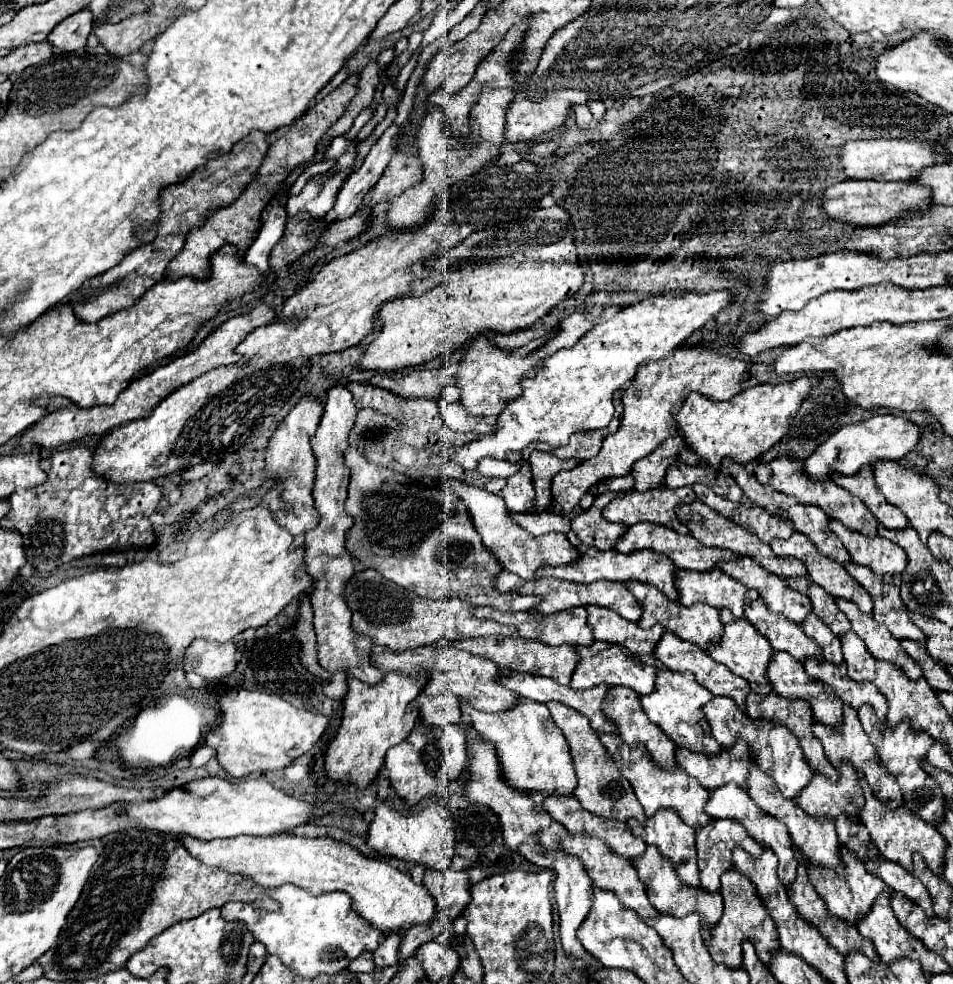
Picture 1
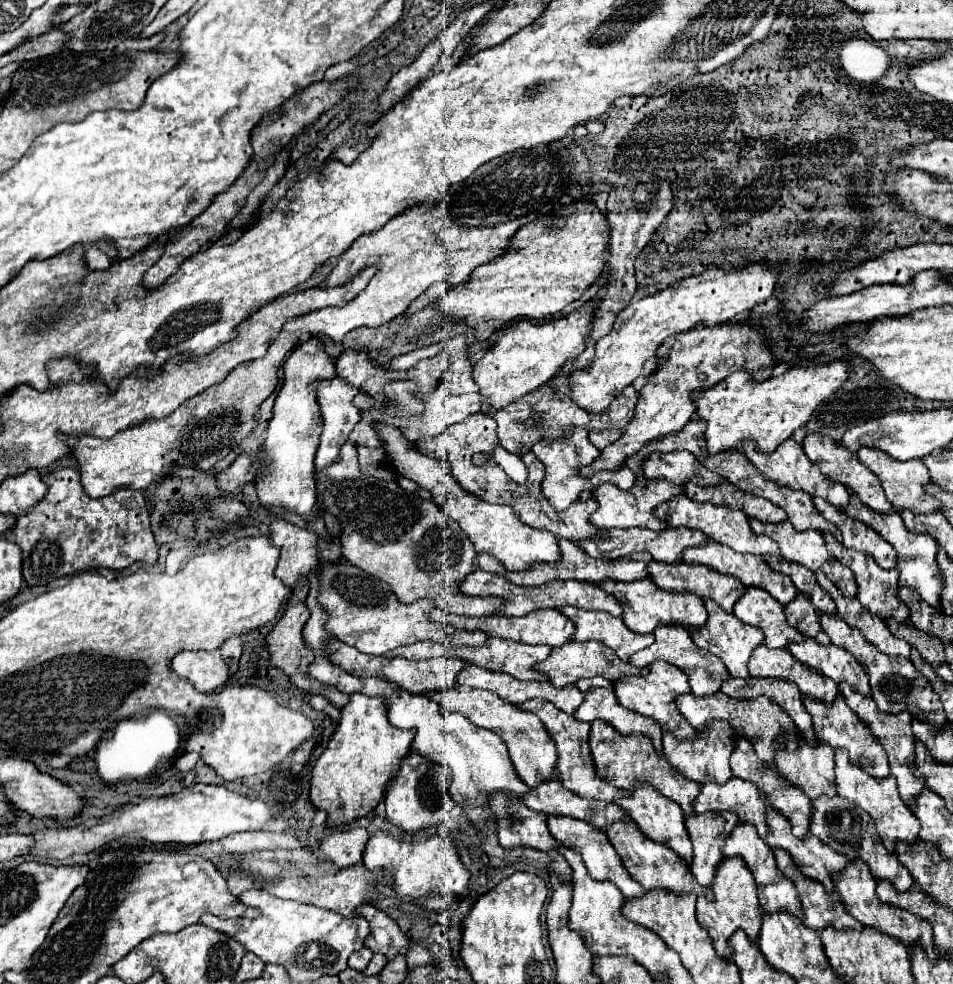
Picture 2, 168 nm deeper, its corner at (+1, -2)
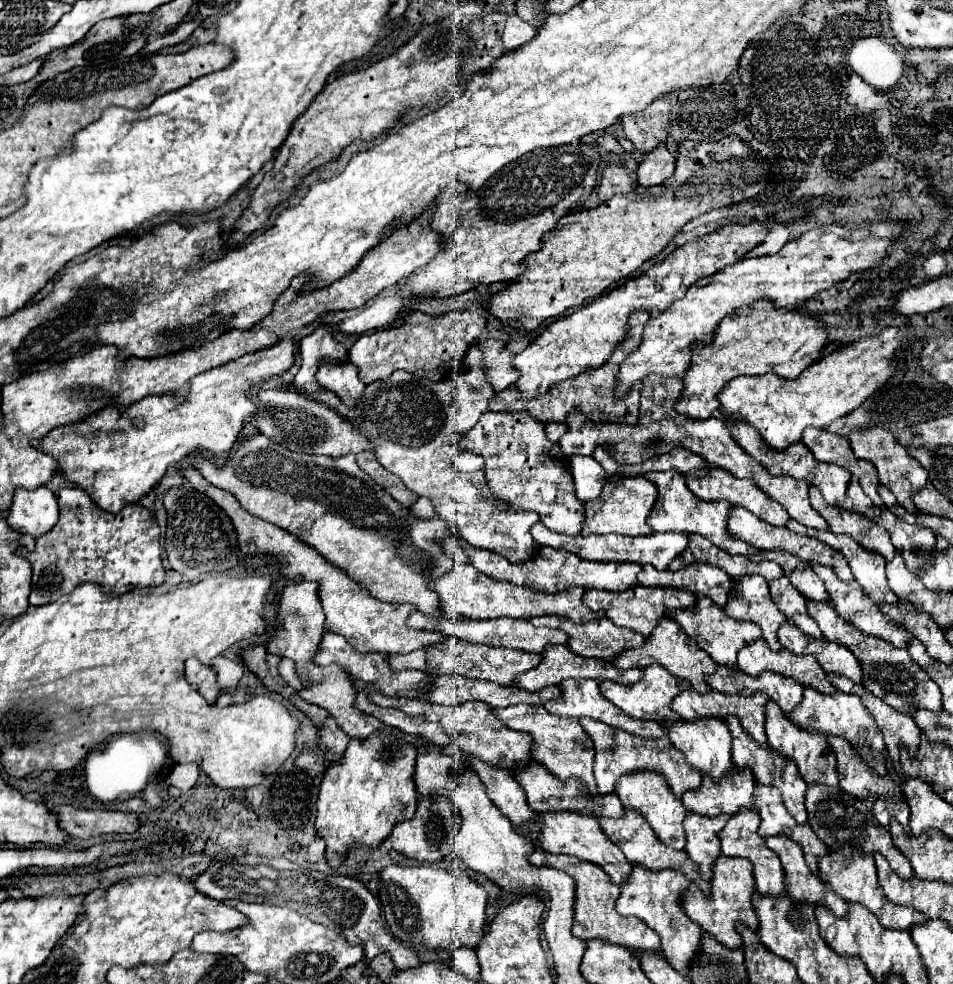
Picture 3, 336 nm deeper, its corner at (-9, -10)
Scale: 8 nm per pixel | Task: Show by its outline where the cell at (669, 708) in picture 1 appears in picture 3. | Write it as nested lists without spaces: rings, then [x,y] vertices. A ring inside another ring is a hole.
[[[648,665],[644,669],[644,679],[634,683],[634,685],[618,685],[612,681],[602,681],[600,691],[606,699],[610,699],[616,707],[620,707],[626,715],[634,719],[644,719],[644,721],[658,721],[658,723],[668,723],[668,721],[680,721],[680,717],[672,711],[672,699],[680,695],[682,691],[690,689],[692,685],[686,679],[674,677],[670,671],[666,671],[662,665]]]

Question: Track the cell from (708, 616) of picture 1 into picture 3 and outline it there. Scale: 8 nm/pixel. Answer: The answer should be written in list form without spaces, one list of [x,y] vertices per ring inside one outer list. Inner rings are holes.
[[[638,585],[630,591],[622,591],[622,593],[588,589],[584,593],[584,605],[588,605],[594,611],[604,609],[606,617],[612,619],[616,625],[632,627],[632,631],[638,631],[646,637],[646,635],[652,635],[652,631],[656,629],[656,623],[660,623],[660,619],[664,619],[668,615],[668,611],[692,609],[696,605],[696,595],[692,595],[688,591],[672,589],[672,587],[664,589],[664,587],[642,587],[642,585]]]

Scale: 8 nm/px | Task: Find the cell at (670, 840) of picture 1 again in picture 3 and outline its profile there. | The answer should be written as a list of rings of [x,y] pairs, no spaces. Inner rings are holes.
[[[640,771],[640,773],[630,773],[630,775],[624,775],[620,779],[620,783],[616,785],[616,793],[618,793],[618,799],[622,801],[622,805],[626,809],[634,809],[638,811],[654,829],[656,837],[668,845],[668,847],[674,847],[678,851],[684,849],[686,845],[686,837],[684,837],[684,827],[682,827],[682,821],[686,819],[688,811],[684,809],[684,805],[674,797],[674,793],[670,791],[670,787],[666,785],[664,777],[660,773],[654,773],[654,771]]]

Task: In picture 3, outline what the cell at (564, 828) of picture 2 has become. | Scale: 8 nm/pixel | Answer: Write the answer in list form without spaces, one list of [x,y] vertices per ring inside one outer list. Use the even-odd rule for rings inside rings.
[[[560,811],[560,813],[542,813],[538,815],[538,819],[544,823],[542,833],[538,837],[540,847],[548,853],[566,853],[566,855],[574,855],[582,861],[590,861],[594,865],[600,865],[606,875],[612,879],[612,883],[626,883],[632,869],[628,859],[624,857],[624,853],[604,835],[598,819],[588,817],[588,815],[580,815],[580,813],[568,813],[568,811]]]

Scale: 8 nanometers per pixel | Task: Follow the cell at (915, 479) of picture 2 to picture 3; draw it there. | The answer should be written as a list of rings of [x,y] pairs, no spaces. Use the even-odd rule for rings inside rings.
[[[884,429],[852,431],[852,433],[848,435],[848,441],[850,441],[850,447],[852,447],[852,451],[854,451],[854,455],[856,455],[858,459],[866,459],[866,461],[870,461],[870,463],[876,467],[876,471],[878,471],[878,475],[880,475],[880,483],[882,483],[884,487],[888,487],[888,489],[896,495],[898,503],[900,503],[902,507],[906,507],[908,511],[918,513],[918,509],[916,509],[912,497],[916,495],[916,491],[920,491],[920,487],[924,487],[924,485],[928,483],[928,471],[924,471],[924,467],[922,467],[916,459],[912,459],[912,457],[908,455],[908,451],[906,451],[900,443],[896,443],[894,433],[884,431]]]

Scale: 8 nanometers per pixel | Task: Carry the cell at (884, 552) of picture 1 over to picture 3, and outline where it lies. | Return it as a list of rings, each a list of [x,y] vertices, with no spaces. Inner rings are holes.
[[[810,487],[810,503],[828,521],[832,533],[850,533],[850,537],[856,539],[856,543],[860,543],[866,551],[876,551],[884,555],[886,561],[894,559],[896,549],[884,527],[878,527],[878,523],[872,523],[872,519],[860,513],[850,513],[836,505],[828,505],[816,487]]]

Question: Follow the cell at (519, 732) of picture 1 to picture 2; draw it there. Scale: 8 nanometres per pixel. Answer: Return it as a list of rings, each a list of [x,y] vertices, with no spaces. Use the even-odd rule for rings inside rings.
[[[446,687],[442,691],[430,691],[430,693],[424,693],[424,695],[432,701],[436,701],[442,711],[462,713],[474,725],[486,727],[486,729],[494,731],[498,737],[502,737],[502,741],[508,747],[514,771],[518,773],[518,777],[528,787],[536,787],[538,783],[554,777],[554,773],[556,773],[554,767],[556,767],[556,761],[558,761],[556,747],[554,747],[554,741],[548,739],[548,731],[542,727],[542,723],[536,715],[530,715],[528,711],[522,711],[516,705],[498,699],[498,695],[494,695],[490,691],[478,691],[478,689],[466,691],[466,687],[462,687],[462,689]]]

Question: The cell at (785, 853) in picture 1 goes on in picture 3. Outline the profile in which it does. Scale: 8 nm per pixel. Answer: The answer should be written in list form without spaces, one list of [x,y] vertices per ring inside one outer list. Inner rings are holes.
[[[742,769],[720,783],[704,779],[698,791],[688,791],[682,797],[682,803],[690,813],[704,817],[716,817],[720,813],[736,815],[736,809],[754,809],[754,787],[756,779],[752,771]]]

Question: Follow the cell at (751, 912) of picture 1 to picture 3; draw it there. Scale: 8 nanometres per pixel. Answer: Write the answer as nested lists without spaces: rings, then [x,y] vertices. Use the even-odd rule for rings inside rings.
[[[722,855],[714,863],[714,877],[710,885],[712,893],[710,897],[706,897],[696,887],[696,883],[692,883],[692,887],[684,893],[684,911],[696,925],[702,927],[704,933],[712,935],[726,947],[734,947],[732,941],[728,941],[728,935],[734,933],[734,925],[738,921],[748,925],[752,931],[758,929],[758,915],[752,905],[752,895],[756,893],[756,881],[752,879],[752,863],[748,863],[748,859],[728,859]]]

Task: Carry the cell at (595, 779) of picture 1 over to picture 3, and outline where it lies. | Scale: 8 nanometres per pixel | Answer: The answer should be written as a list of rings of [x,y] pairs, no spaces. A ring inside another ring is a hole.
[[[512,705],[506,709],[496,709],[496,715],[510,729],[526,731],[534,737],[534,759],[552,771],[558,779],[566,781],[570,777],[578,777],[588,787],[590,795],[598,795],[594,781],[594,747],[578,719],[552,715],[544,711],[542,705]]]

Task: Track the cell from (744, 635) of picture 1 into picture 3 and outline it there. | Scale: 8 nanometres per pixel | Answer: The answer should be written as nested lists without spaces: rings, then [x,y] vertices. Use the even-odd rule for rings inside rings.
[[[696,595],[698,603],[694,609],[680,609],[680,611],[670,611],[668,615],[672,619],[678,621],[678,625],[688,631],[688,635],[692,639],[696,639],[698,647],[704,649],[720,667],[732,667],[732,671],[740,671],[738,663],[736,663],[736,655],[742,647],[746,647],[748,643],[754,643],[756,639],[760,639],[760,627],[756,627],[756,623],[748,623],[748,621],[736,621],[728,615],[724,615],[724,611],[720,607],[716,607],[716,603],[712,603],[712,599],[704,599],[702,595]]]

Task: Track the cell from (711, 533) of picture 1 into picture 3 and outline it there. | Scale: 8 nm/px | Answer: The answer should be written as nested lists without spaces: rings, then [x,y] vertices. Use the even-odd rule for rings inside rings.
[[[666,471],[666,473],[650,473],[644,475],[650,481],[656,483],[658,487],[658,499],[656,505],[648,517],[648,525],[654,531],[682,531],[682,533],[698,533],[708,537],[716,547],[732,553],[732,555],[754,555],[756,549],[750,547],[750,543],[732,539],[732,535],[728,533],[728,519],[730,519],[730,503],[724,501],[702,501],[696,495],[692,495],[688,491],[686,479],[678,473],[678,471]]]

